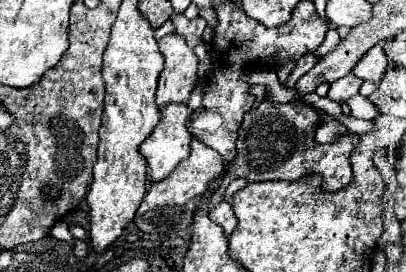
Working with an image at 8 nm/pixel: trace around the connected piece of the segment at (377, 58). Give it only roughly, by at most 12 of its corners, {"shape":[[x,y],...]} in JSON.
{"shape":[[375,44],[355,64],[353,74],[379,84],[389,66]]}

